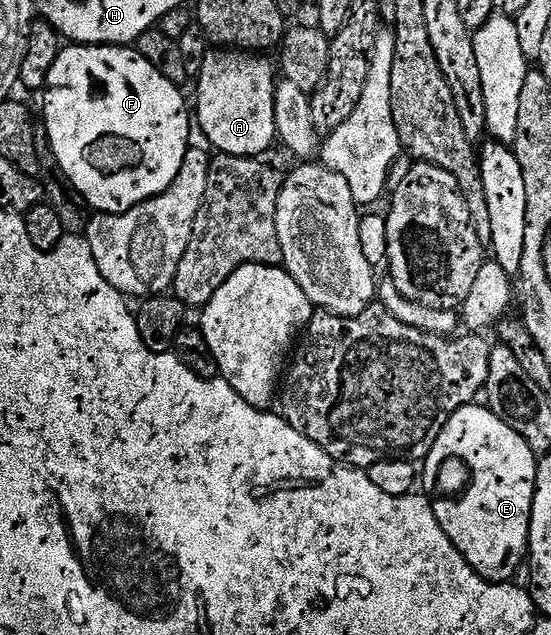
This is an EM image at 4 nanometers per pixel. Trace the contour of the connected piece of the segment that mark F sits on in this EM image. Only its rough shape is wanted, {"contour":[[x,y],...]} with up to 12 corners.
{"contour":[[65,45],[44,126],[102,214],[165,194],[194,134],[128,46]]}

